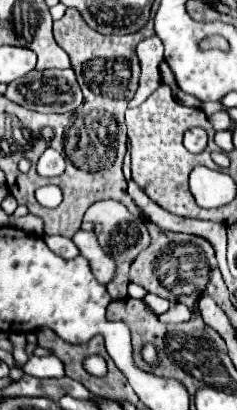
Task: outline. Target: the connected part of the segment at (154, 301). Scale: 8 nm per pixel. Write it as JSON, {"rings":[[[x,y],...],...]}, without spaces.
{"rings":[[[148,293],[148,295],[144,297],[144,303],[148,303],[156,315],[168,311],[168,307],[170,307],[170,303],[168,303],[166,299],[162,299],[162,297],[158,297],[158,295],[152,295],[152,293]]]}

